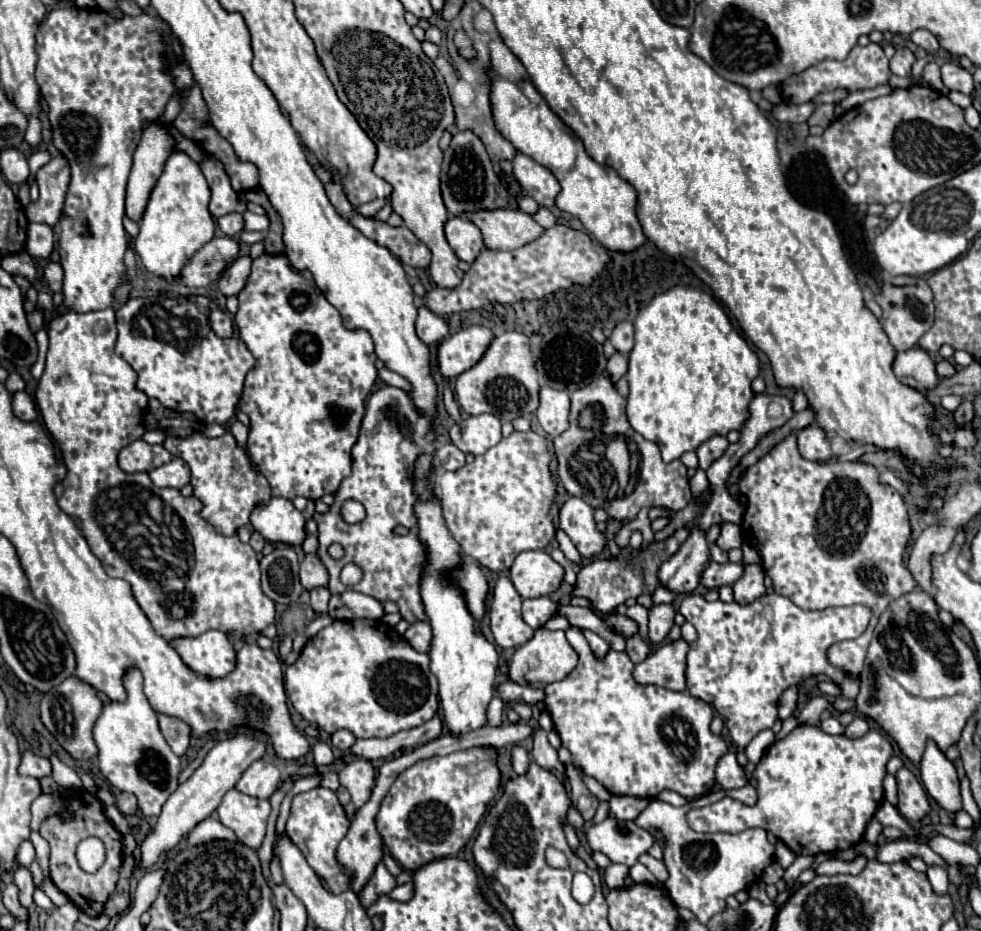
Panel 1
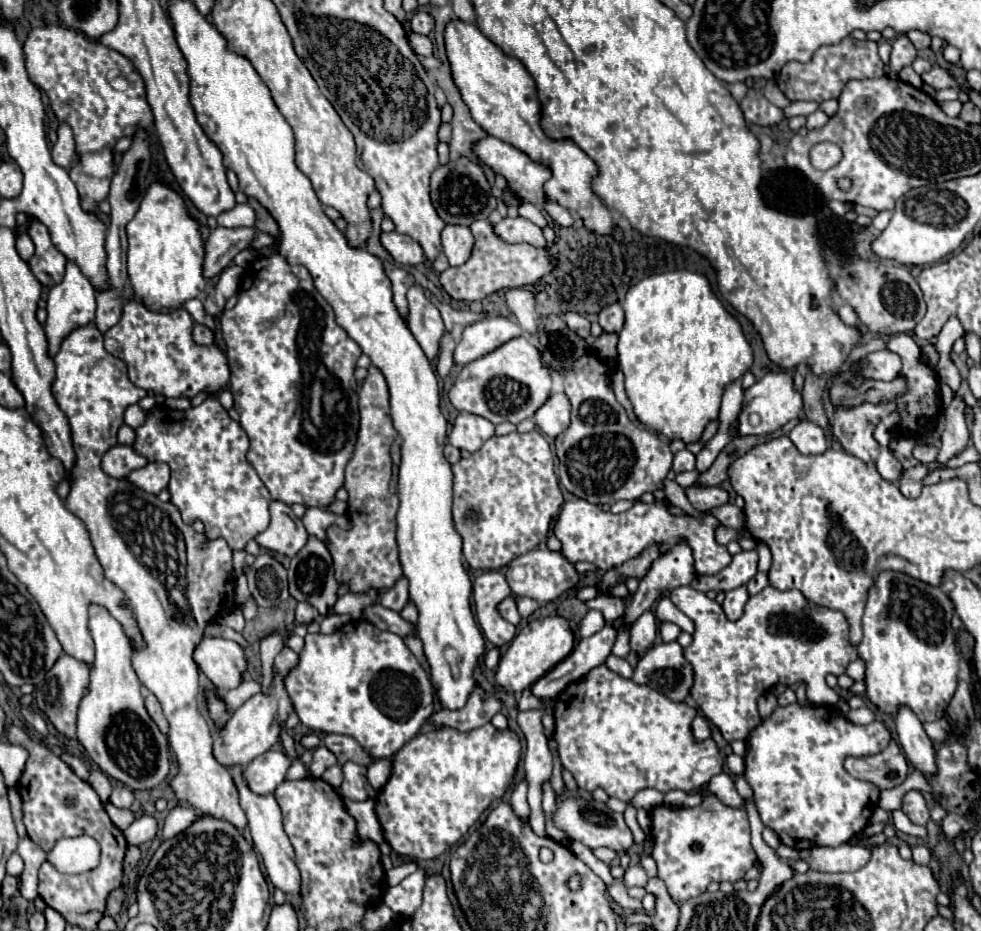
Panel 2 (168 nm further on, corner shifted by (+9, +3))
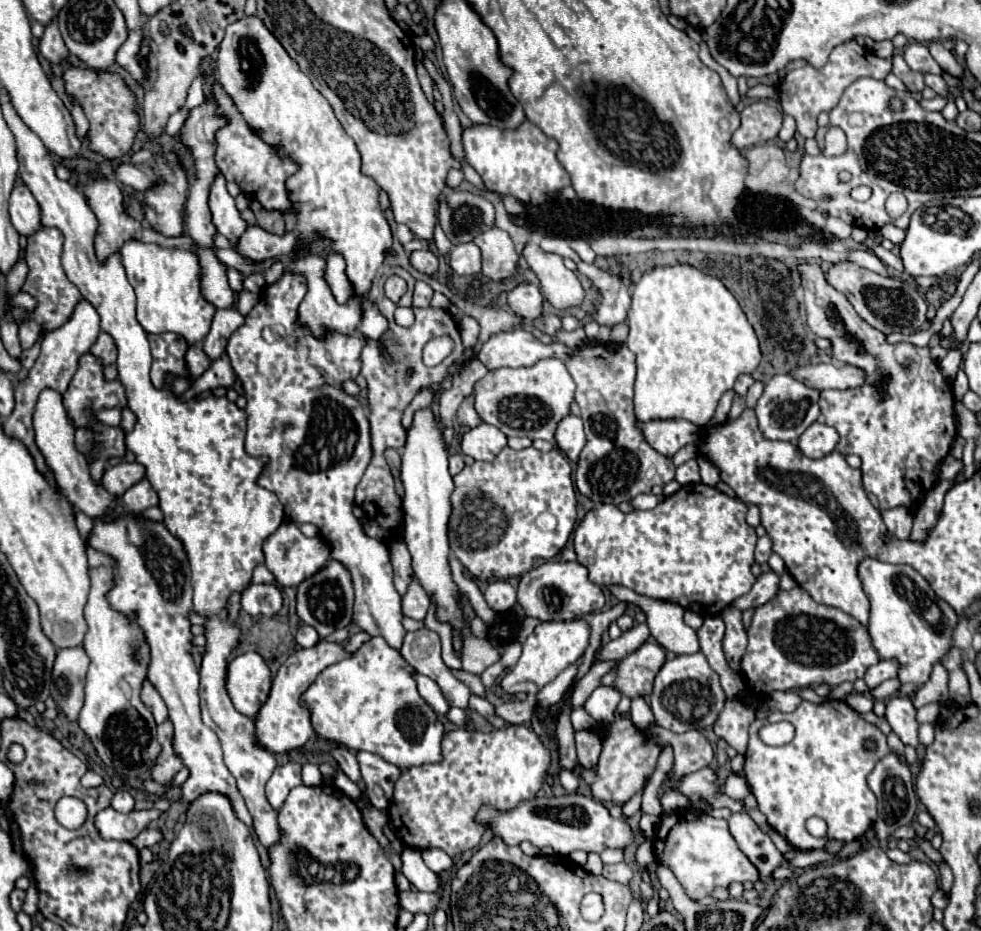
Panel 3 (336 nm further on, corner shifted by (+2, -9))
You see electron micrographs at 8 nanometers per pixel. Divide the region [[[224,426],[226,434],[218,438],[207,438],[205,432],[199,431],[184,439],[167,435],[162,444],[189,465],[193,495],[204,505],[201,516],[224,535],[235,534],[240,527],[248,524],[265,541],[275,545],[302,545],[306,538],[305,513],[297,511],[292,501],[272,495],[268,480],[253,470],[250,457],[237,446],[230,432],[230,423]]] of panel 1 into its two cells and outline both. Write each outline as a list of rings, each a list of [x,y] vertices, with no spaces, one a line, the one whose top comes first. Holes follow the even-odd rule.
[[[230,423],[224,426],[226,434],[218,438],[207,438],[205,432],[199,431],[184,439],[167,435],[162,445],[189,465],[193,495],[204,505],[201,516],[209,521],[217,532],[232,535],[244,524],[250,525],[250,513],[255,509],[255,505],[269,500],[272,491],[268,480],[253,470],[252,461],[245,450],[237,446],[230,432]]]
[[[273,495],[250,513],[252,529],[275,545],[302,545],[305,523],[305,513],[297,511],[292,501]]]

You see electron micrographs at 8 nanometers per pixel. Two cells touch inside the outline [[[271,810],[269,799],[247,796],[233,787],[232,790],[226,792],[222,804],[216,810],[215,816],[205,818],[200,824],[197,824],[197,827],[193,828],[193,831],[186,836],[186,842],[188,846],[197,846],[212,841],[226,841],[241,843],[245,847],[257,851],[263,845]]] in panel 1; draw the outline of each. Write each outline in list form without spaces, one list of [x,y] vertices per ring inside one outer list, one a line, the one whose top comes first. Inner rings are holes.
[[[233,787],[226,792],[215,816],[237,835],[238,843],[257,851],[263,845],[271,810],[269,799],[247,796]]]
[[[217,816],[205,818],[197,827],[193,828],[186,836],[188,846],[197,846],[200,844],[208,844],[212,841],[226,841],[238,843],[237,835],[221,824]]]

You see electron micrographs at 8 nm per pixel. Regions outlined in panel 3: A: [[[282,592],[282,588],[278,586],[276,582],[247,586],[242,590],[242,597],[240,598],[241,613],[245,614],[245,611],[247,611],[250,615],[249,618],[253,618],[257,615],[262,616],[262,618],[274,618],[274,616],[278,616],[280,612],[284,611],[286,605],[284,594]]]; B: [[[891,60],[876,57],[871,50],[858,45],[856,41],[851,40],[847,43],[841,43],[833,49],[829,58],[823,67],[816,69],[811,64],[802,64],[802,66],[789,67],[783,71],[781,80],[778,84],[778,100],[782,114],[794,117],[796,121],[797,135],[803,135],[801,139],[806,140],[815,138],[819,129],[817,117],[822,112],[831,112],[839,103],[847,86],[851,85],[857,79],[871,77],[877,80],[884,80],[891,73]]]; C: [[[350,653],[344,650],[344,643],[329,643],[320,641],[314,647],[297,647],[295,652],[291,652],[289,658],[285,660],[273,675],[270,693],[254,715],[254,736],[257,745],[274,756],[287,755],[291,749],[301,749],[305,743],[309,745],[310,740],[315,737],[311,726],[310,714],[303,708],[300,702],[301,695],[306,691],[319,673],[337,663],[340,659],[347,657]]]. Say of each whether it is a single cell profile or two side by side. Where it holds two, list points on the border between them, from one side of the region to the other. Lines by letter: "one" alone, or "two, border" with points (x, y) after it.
A: one
B: one
C: one

